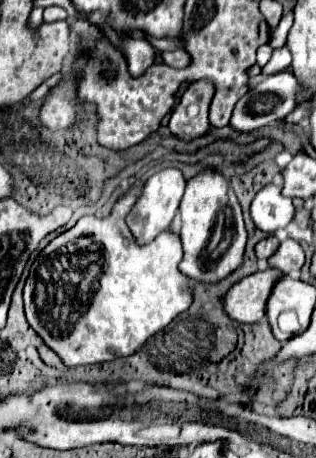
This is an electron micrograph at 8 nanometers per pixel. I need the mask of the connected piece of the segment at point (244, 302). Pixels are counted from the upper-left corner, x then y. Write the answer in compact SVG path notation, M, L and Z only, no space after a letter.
M268 268L266 272L256 272L240 282L232 284L222 298L224 312L236 320L254 324L264 316L264 302L272 290L272 282L280 278L280 272Z

